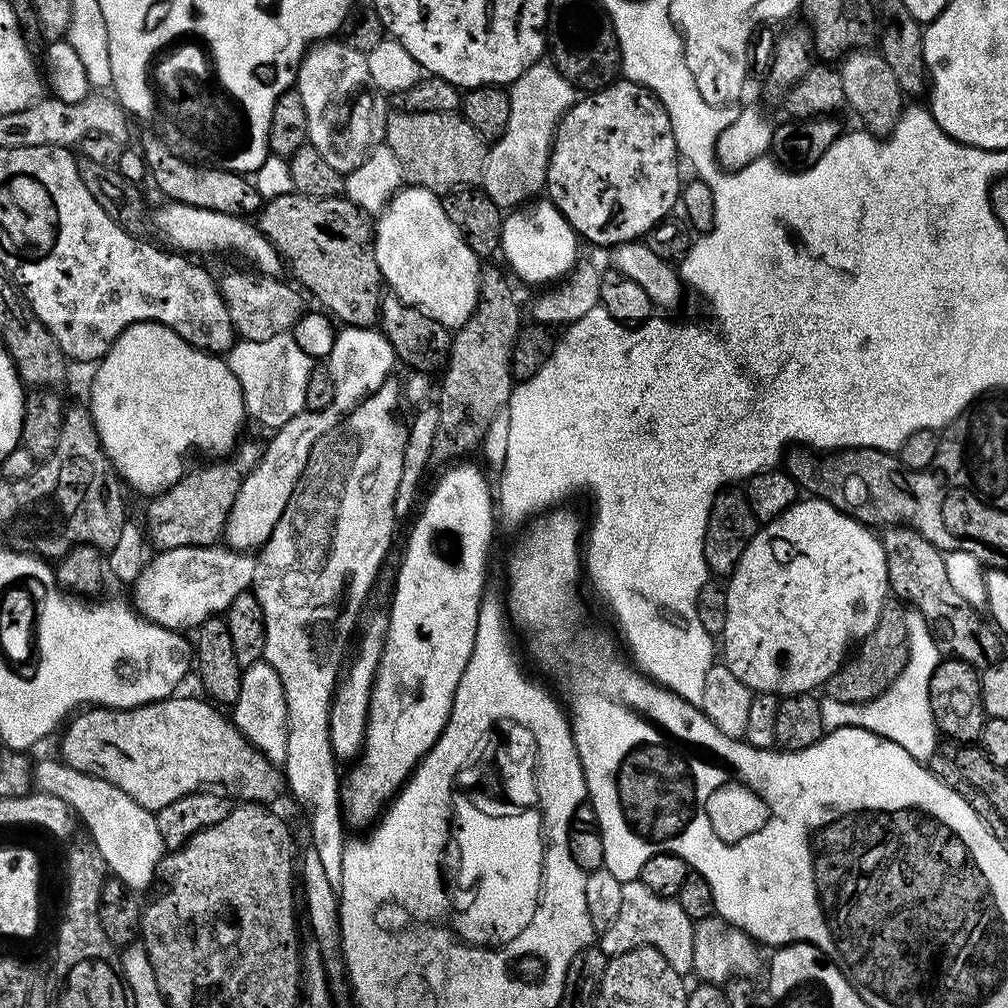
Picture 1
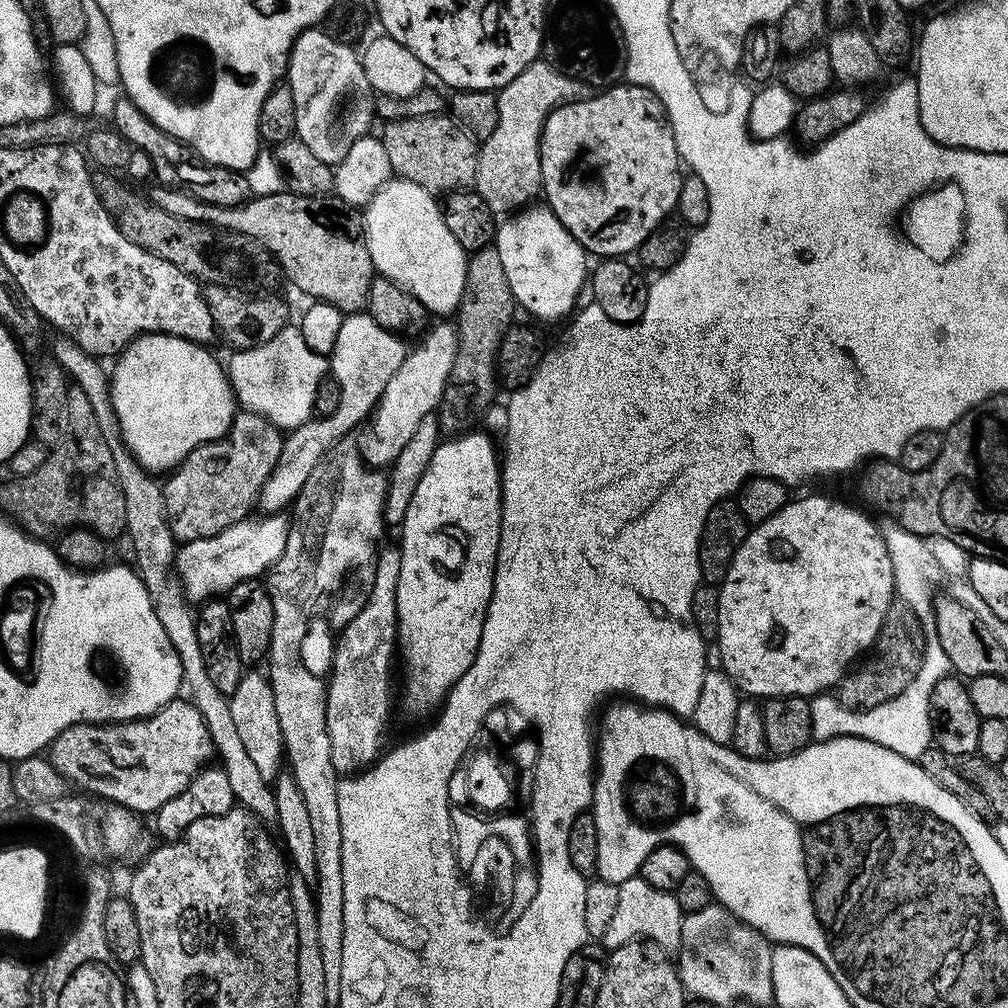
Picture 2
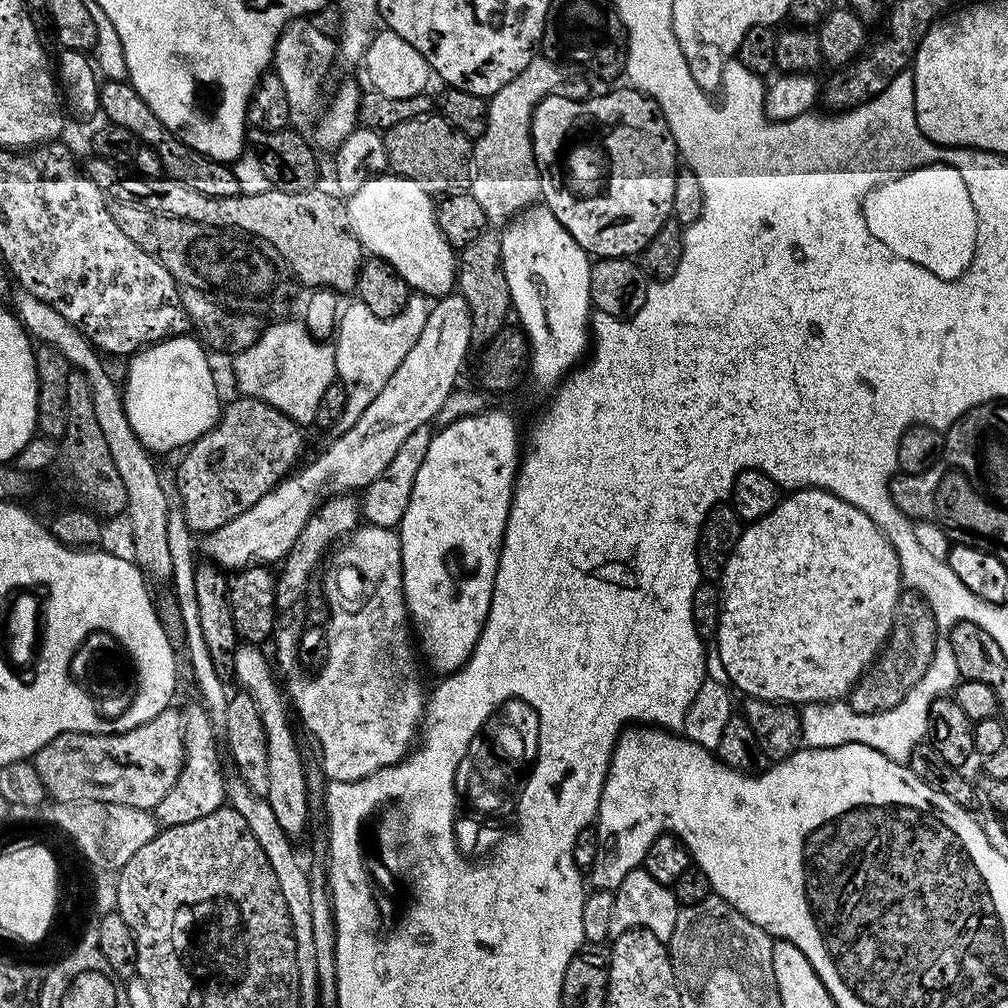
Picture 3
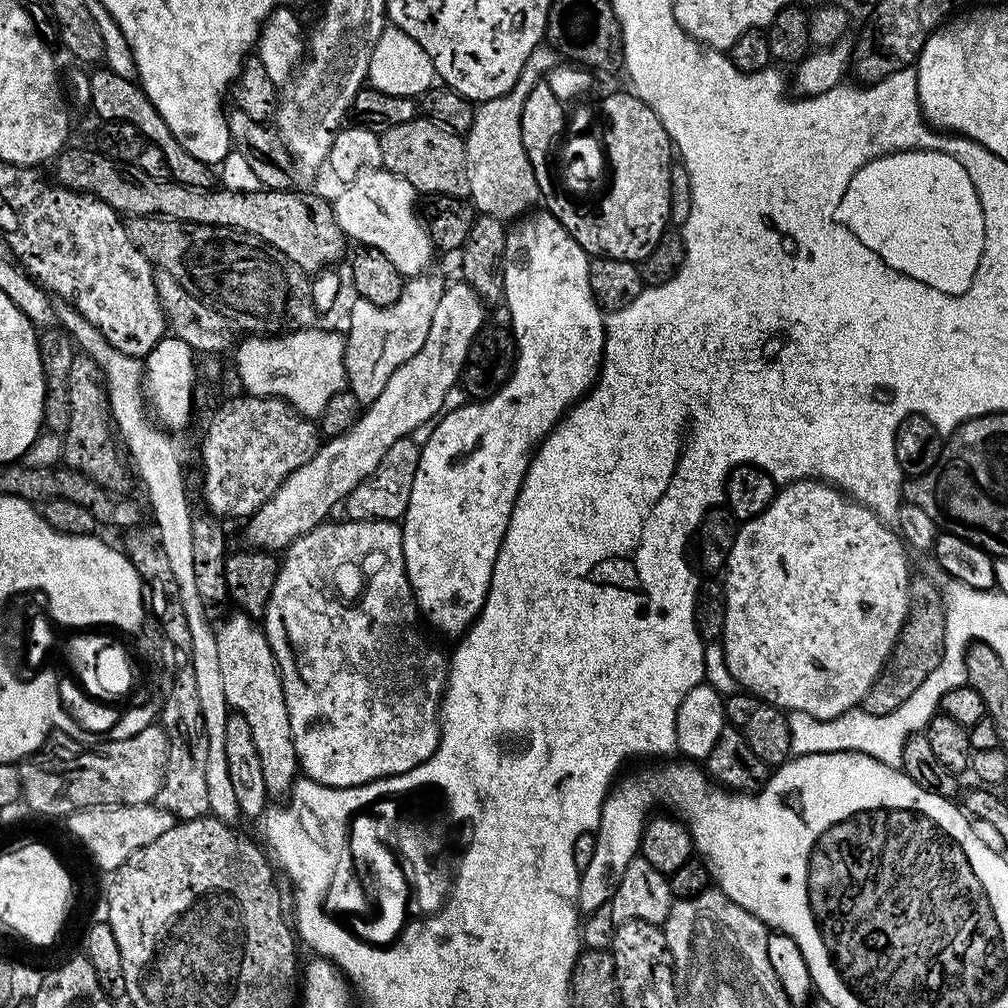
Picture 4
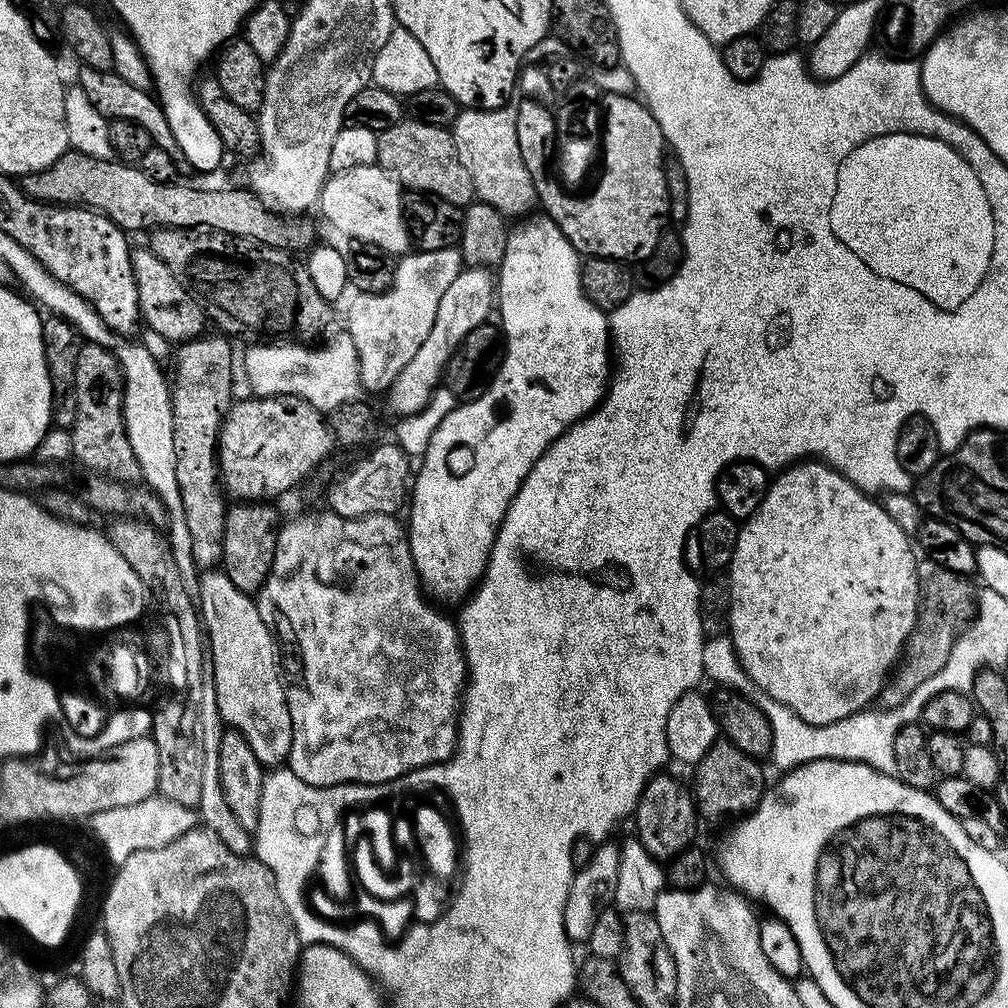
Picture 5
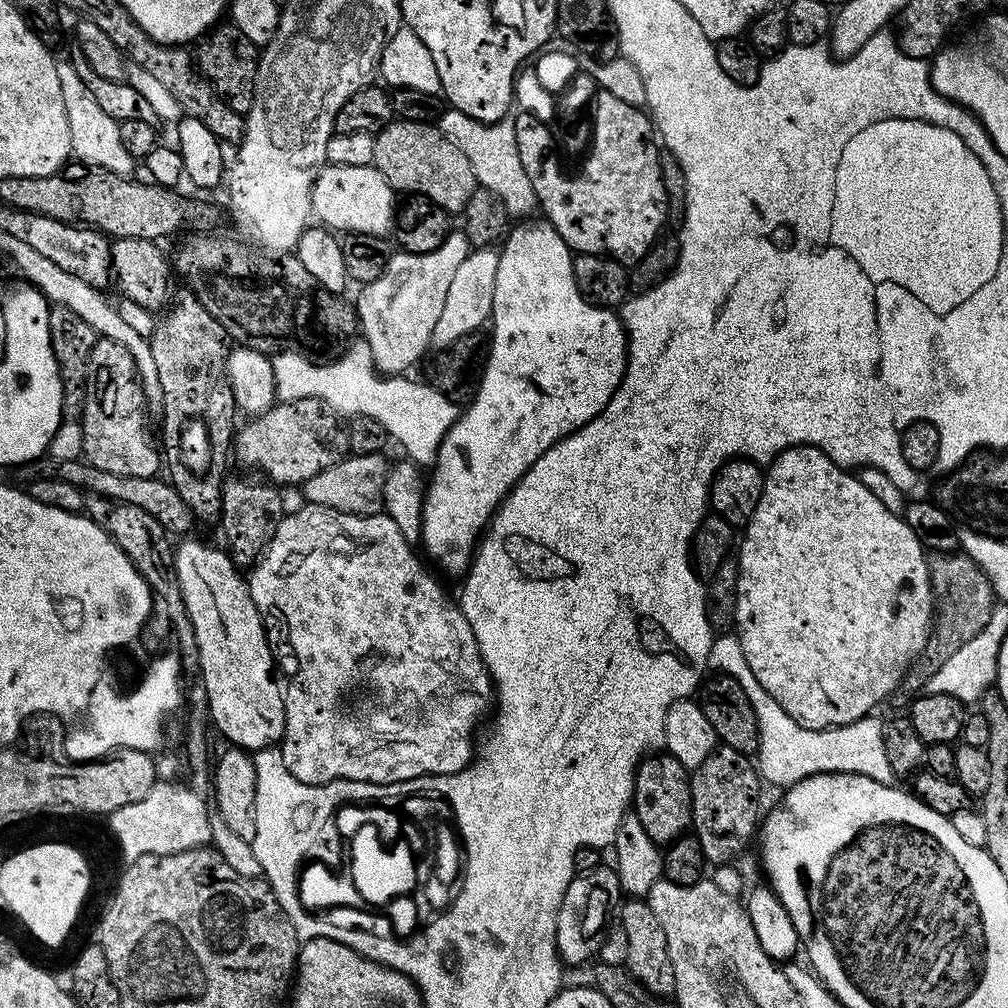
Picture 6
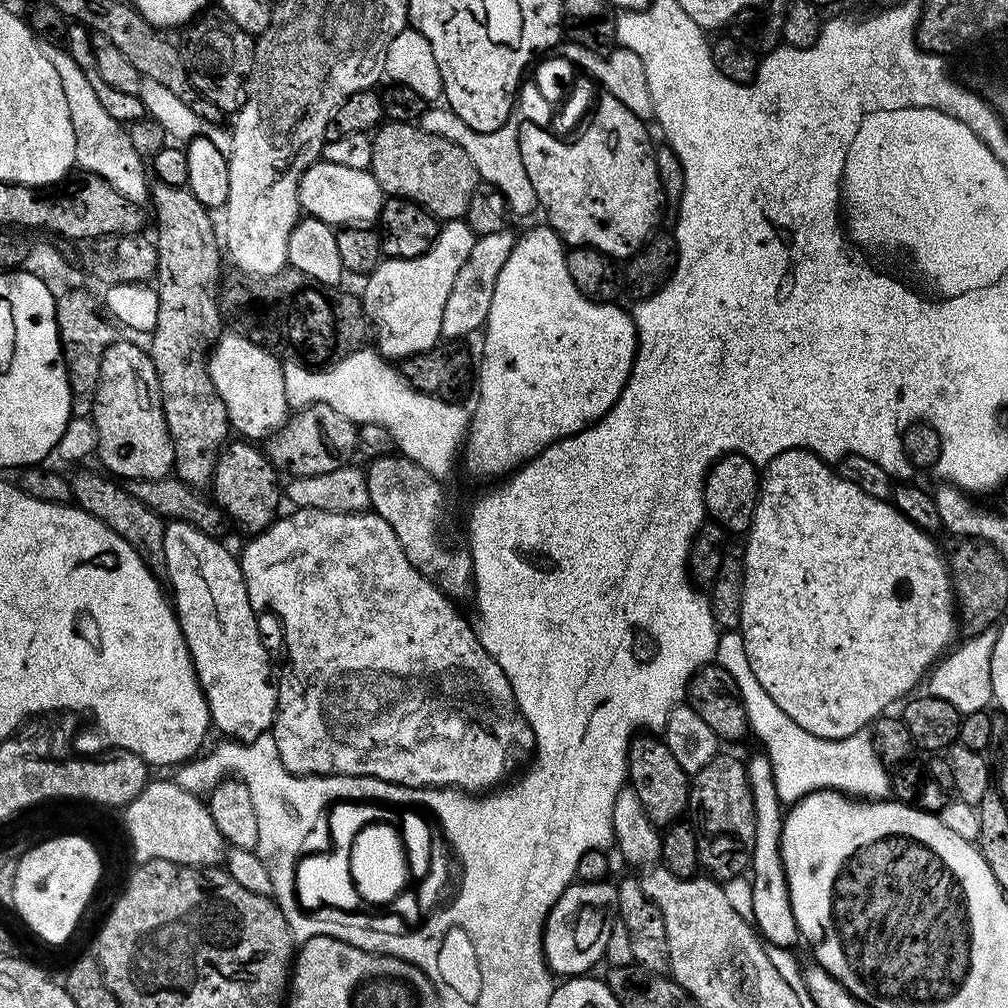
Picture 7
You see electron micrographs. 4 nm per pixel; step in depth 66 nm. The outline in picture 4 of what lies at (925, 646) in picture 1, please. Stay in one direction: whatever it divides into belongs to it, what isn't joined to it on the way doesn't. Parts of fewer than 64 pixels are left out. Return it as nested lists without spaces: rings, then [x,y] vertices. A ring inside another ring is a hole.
[[[960,620],[960,624],[945,624],[945,632],[948,634],[948,644],[944,648],[940,663],[910,694],[910,698],[892,713],[877,716],[868,714],[857,706],[849,712],[838,714],[838,718],[819,720],[810,714],[788,712],[792,752],[797,756],[823,752],[861,752],[870,754],[870,758],[878,758],[878,762],[886,762],[886,766],[900,768],[902,750],[908,737],[913,736],[915,732],[924,732],[932,717],[940,712],[942,698],[950,694],[950,690],[965,687],[968,678],[968,667],[964,661],[968,653],[968,632],[976,632],[976,628]]]

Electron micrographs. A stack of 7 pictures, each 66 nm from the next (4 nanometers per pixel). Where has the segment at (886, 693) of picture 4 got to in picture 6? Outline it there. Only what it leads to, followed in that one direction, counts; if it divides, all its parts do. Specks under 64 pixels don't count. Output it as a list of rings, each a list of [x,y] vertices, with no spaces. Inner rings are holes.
[[[932,552],[927,557],[933,599],[937,601],[936,615],[927,646],[901,681],[901,691],[910,695],[923,691],[926,682],[938,672],[939,667],[985,628],[996,605],[992,583],[984,571],[964,553]]]

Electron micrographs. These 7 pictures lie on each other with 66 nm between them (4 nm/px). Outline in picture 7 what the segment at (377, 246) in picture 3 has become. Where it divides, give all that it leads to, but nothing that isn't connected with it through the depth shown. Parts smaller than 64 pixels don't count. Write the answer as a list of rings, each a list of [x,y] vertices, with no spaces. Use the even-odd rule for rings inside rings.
[[[319,159],[300,176],[300,184],[296,188],[300,199],[300,207],[309,217],[321,220],[333,226],[364,226],[375,221],[380,214],[380,208],[386,199],[386,194],[378,186],[378,182],[369,170],[350,170],[350,166],[334,166],[334,162]]]

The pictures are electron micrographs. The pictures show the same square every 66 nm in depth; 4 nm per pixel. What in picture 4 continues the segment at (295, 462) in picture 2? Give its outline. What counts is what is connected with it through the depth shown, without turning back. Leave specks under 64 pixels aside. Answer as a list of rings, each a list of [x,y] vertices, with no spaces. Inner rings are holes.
[[[421,274],[405,279],[402,294],[390,306],[374,306],[374,302],[366,302],[358,299],[354,303],[352,313],[349,316],[349,330],[344,342],[344,375],[346,377],[347,391],[360,399],[361,405],[367,406],[382,394],[386,382],[390,382],[390,374],[402,366],[418,350],[422,350],[422,342],[426,342],[426,334],[430,334],[430,321],[434,318],[434,310],[438,307],[438,298],[442,298],[446,287],[446,280],[440,276],[428,276]]]

